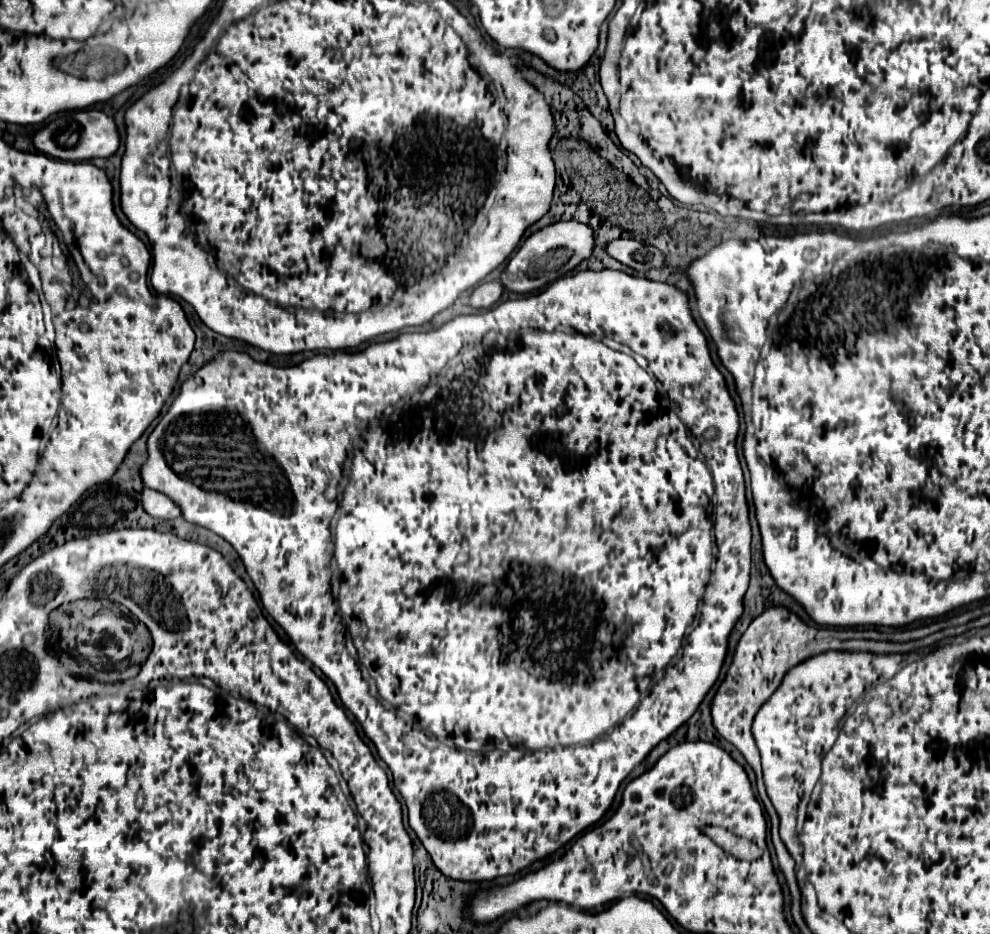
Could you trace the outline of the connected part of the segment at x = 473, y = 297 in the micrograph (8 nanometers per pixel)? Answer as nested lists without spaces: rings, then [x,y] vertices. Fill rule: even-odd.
[[[488,282],[488,284],[480,284],[478,288],[474,288],[474,292],[470,294],[470,306],[474,308],[490,308],[494,306],[502,294],[504,294],[504,286],[500,282]]]

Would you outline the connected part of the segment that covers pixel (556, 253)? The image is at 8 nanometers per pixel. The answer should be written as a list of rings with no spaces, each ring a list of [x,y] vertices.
[[[556,222],[534,232],[526,242],[510,256],[508,268],[502,272],[502,284],[518,294],[528,294],[554,282],[560,274],[572,272],[582,260],[588,260],[594,252],[594,230],[582,222]]]

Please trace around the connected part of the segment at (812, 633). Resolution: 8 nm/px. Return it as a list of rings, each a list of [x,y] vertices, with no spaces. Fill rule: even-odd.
[[[784,608],[764,610],[758,618],[752,620],[748,630],[742,634],[734,654],[734,662],[728,668],[726,678],[712,700],[712,720],[716,730],[744,754],[746,762],[752,766],[758,778],[762,774],[760,752],[752,736],[752,720],[756,712],[776,692],[784,674],[790,668],[828,650],[856,652],[856,638],[850,636],[854,636],[854,632],[850,630],[836,630],[836,628],[828,630],[818,626],[806,626],[796,614]]]

